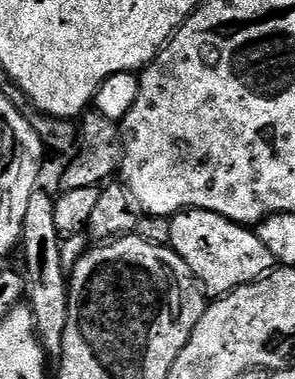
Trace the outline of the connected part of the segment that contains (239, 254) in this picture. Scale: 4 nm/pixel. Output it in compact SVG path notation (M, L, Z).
M185 209L170 218L170 223L170 248L179 253L181 259L185 259L185 263L191 268L191 274L208 298L225 297L237 287L266 277L276 268L277 262L269 247L261 243L258 232L246 225L239 225L236 221L204 209Z

